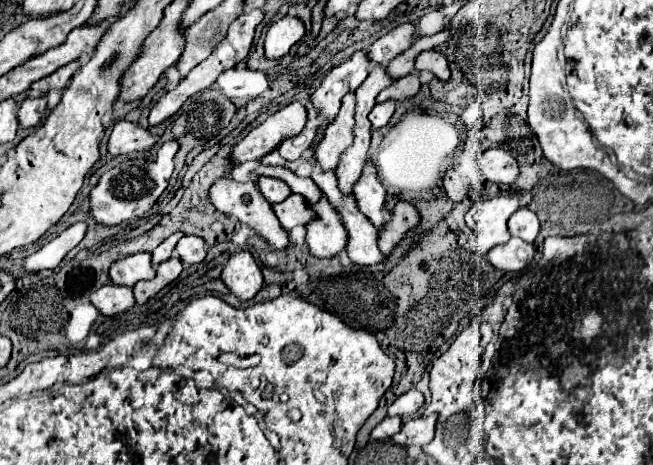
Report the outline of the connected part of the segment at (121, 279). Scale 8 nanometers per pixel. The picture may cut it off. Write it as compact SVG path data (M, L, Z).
M134 253L124 259L118 259L110 267L110 279L114 285L128 287L142 279L154 279L154 265L150 263L150 253Z

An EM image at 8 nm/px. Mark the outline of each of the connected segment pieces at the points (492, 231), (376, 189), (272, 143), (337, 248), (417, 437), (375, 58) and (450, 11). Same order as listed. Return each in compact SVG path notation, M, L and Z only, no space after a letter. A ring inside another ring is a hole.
M504 195L494 199L482 199L468 209L466 225L476 235L476 241L484 253L510 239L506 221L516 209L520 209L518 199Z
M368 159L368 163L362 169L362 177L354 183L352 187L354 191L354 199L358 209L372 221L374 227L382 227L384 225L384 199L386 199L386 191L380 185L380 181L376 179L376 167L372 165L372 161Z
M290 103L282 107L280 111L272 113L262 125L254 127L240 143L232 145L230 161L238 165L250 159L262 159L272 149L276 149L280 141L298 135L304 129L304 123L306 123L304 105Z
M324 195L318 203L308 203L308 207L316 213L316 219L306 223L306 245L310 253L320 259L338 255L348 241L340 217Z
M436 415L430 417L418 417L410 419L402 425L402 429L392 437L398 445L424 445L432 439L434 435L434 425L436 425Z
M404 23L404 25L394 27L390 33L382 35L366 49L368 59L372 63L388 63L390 59L394 59L396 55L400 55L402 51L406 51L410 47L410 43L414 41L412 31L414 31L412 23Z
M458 3L458 5L450 5L450 7L442 7L442 9L434 9L434 11L426 13L426 15L420 17L420 21L416 23L414 37L434 35L434 33L442 31L442 29L450 23L450 17L456 15L458 9L460 9L460 3Z

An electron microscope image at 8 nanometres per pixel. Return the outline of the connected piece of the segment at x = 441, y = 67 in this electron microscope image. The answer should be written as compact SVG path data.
M434 49L420 53L420 55L416 57L414 67L416 67L418 71L424 71L424 69L426 69L426 71L432 71L432 73L434 73L438 79L442 79L442 81L446 81L446 79L450 77L450 69L448 69L446 57L444 57L440 51L434 51Z

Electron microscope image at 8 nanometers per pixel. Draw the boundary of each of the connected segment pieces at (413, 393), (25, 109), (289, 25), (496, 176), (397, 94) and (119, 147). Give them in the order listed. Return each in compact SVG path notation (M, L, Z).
M410 389L410 391L406 391L406 393L402 393L390 407L388 407L388 415L392 417L392 415L410 415L410 413L414 413L414 411L418 411L420 407L422 407L422 403L424 403L424 397L422 397L422 393L420 391L416 391L416 389Z
M46 95L36 97L36 99L32 99L32 97L24 99L20 109L18 109L18 125L20 125L20 129L36 127L42 113L44 113L44 109L46 109Z
M282 17L276 23L270 25L266 39L264 39L264 51L268 59L280 59L284 57L292 45L296 45L304 37L306 29L304 23L298 17Z
M488 149L478 159L482 175L492 183L514 183L518 177L516 159L504 149Z
M410 73L402 79L396 79L390 87L386 87L380 95L378 95L378 103L384 103L388 99L394 99L394 101L402 101L402 99L408 99L408 97L414 97L420 89L420 79L418 79L418 73Z
M118 121L112 127L110 139L108 139L108 151L112 157L116 155L128 155L128 153L148 153L156 145L158 137L150 133L148 129L140 127L138 123Z

